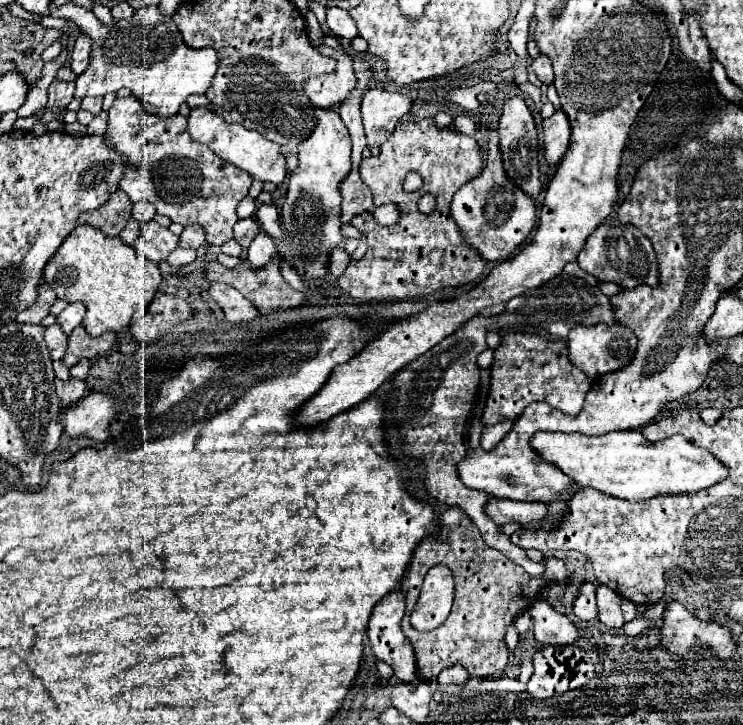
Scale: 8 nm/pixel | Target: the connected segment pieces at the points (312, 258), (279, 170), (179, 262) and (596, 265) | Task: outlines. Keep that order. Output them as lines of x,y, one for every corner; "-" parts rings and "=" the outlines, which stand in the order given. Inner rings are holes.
319,108
317,110
317,118
319,124
313,130
313,134
299,144
299,166
291,172
289,176
289,188
287,188
287,198
283,202
283,208
279,212
281,216
281,226
287,234
287,238
291,240
291,250
287,250
289,262
293,264
293,268
305,276
305,278
325,278
329,274
329,256
331,250
343,240
341,236
341,192
339,192
339,184
345,180
345,176
351,170
351,136
345,128
345,124
341,122
339,114
333,110
325,110
=
205,106
191,110
191,114
189,114
189,134
195,142
207,144
217,156
221,156
227,162
233,162
235,166
249,172
255,180
273,182
273,184
279,186
287,176
287,166
285,166
285,156
281,154
281,146
277,146
275,142
257,134
255,130
245,130
243,126
227,124
223,118
219,118
217,114
213,114
=
178,247
169,255
169,257
167,258
167,262
169,262
171,266
179,268
181,266
192,263
193,261
195,261
195,259
196,250
=
617,218
605,220
587,238
587,244
581,250
577,262
585,272
593,274
597,280
615,282
621,288
635,288
641,284
657,286
657,282
659,282
657,260
655,260
655,252
653,252
649,238
643,232
639,232
633,224
623,224

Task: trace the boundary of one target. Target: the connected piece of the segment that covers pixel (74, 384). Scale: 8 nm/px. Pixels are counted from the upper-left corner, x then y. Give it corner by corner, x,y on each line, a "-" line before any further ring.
69,378
67,382
57,380
55,386
57,386
57,396
61,398
61,408
79,402
85,394
85,380
77,380
77,378

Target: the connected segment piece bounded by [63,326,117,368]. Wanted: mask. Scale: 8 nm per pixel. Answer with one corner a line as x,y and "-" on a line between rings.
77,326
77,328
71,332
69,340
67,340
69,344
67,344
63,362
71,368
71,366
75,366
81,358
89,358
89,360
91,360
91,358
95,358
95,356
111,350
113,344
115,344
115,338
117,338
115,332
105,332
105,334
97,336
97,338
93,338
93,336
89,336
89,334
85,332
83,326

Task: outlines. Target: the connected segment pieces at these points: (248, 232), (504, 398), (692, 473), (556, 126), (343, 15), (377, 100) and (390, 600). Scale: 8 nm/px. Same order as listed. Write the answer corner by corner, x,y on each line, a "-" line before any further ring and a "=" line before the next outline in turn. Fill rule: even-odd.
251,216
251,218
239,220
239,222
235,224
233,232
235,232
235,240
241,244
242,253
240,259
244,261
248,257
247,248
249,248
249,244
251,244
251,240
261,232
261,226
259,226
257,218
=
507,332
503,334
499,348
495,350
483,426
493,426
503,420
515,420
531,402
561,404
561,412
575,416
581,412
589,388
591,380
585,376
585,372
569,362
565,340
547,340
537,334
=
629,430
629,432
609,432
605,436
585,436
585,434
561,434
561,432
537,432
533,434
531,448
547,462
557,466
563,474
567,474
573,482
579,486
589,486
595,488
603,494
621,498
621,500
631,500
631,502
641,502
649,500
653,496
661,494
689,494
703,490
707,486
713,486
715,482
721,482
727,474
725,466
717,462
707,450
701,450
699,446
689,444
683,436
675,434
667,440
661,442
647,442
641,432
=
557,110
551,118
543,120
543,148
549,166
555,166
565,154
571,138
571,126
563,110
=
327,8
327,28
345,40
353,40
359,36
359,30
353,22
353,18
349,16
349,12
341,10
341,8
=
369,90
361,102
367,146
381,146
397,126
397,122
413,108
413,100
405,94
=
399,586
395,590
391,590
385,598
381,598
381,602
375,606
375,610
371,612
369,618
369,628
367,628
367,636
371,642
371,650
373,654
383,660
385,664
389,664
393,668
393,674
399,682
409,682
413,678
417,678
417,666
415,666
415,652
413,646
409,642
409,638
403,634
401,630
401,618
405,612
405,588

